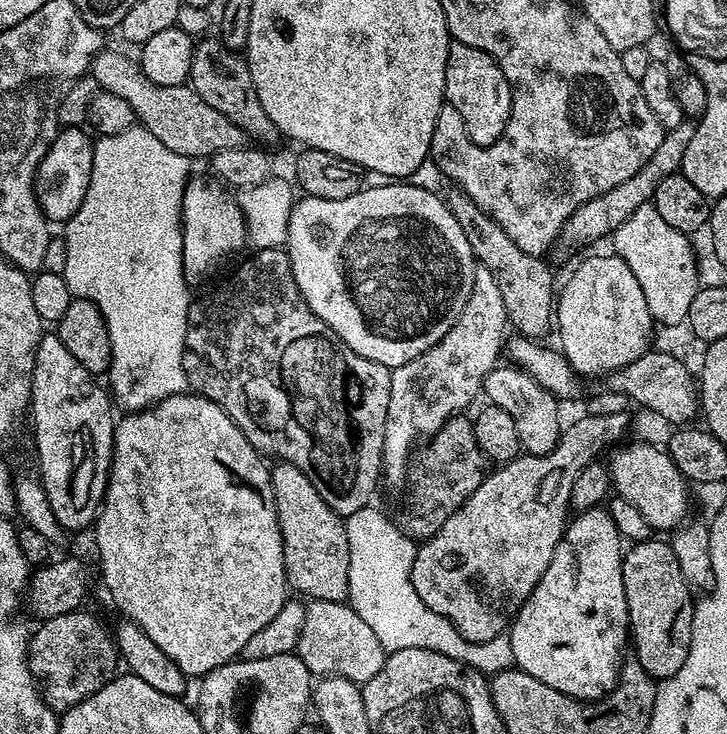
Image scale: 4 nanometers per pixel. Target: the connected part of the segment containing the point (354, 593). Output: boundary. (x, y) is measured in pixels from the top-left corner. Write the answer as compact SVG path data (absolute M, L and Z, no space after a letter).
M369 506L362 510L354 510L354 514L346 517L346 542L350 542L350 582L348 583L347 603L374 630L378 637L378 642L382 642L385 653L397 652L398 650L434 650L438 654L446 654L446 658L454 658L471 668L478 669L485 674L495 674L513 667L512 647L507 635L494 638L490 642L470 642L462 635L453 624L442 614L434 614L418 598L418 590L414 590L412 581L412 567L416 557L417 541L400 531L395 523L388 521L388 516L384 512L379 512L376 506Z

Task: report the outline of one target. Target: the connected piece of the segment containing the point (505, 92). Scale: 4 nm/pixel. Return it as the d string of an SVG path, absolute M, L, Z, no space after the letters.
M452 40L446 54L446 86L444 99L447 107L458 110L466 134L475 144L492 144L506 130L512 109L512 81L509 73L498 66L490 54L478 46L466 46Z

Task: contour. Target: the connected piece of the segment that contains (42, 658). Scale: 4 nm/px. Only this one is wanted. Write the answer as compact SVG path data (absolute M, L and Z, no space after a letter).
M85 610L59 614L58 618L41 621L28 642L28 665L41 681L50 680L44 701L53 712L63 714L78 702L90 698L117 675L118 653L113 635Z

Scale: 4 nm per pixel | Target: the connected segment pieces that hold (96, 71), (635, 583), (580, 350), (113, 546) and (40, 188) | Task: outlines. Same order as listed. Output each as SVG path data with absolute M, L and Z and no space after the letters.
M101 50L92 60L90 74L96 79L97 85L110 94L118 94L134 110L139 127L150 130L158 142L162 142L174 154L182 154L189 158L204 156L211 158L218 150L227 148L243 148L246 144L244 132L226 118L214 106L202 102L198 94L191 88L178 86L158 86L158 82L150 82L146 74L142 74L139 63L120 52Z
M667 539L643 540L629 549L622 556L622 586L628 607L630 644L636 647L633 649L638 662L659 682L678 674L682 662L686 662L692 637L694 593L686 578L682 578L678 558L674 558Z
M615 254L588 256L573 270L564 289L561 292L559 289L554 304L554 328L557 333L560 331L559 351L564 353L576 375L581 378L603 378L622 366L630 366L630 362L642 358L642 354L653 347L654 321L650 306L646 306L646 294L642 294L642 286L638 286L638 278L634 278L630 266L626 266L626 262L622 262L622 258Z
M191 391L180 392L165 400L159 400L150 408L140 412L121 415L116 424L114 446L112 447L112 469L108 475L108 485L100 512L96 515L96 552L100 555L100 572L104 575L104 588L108 596L120 607L120 616L132 620L144 633L159 646L189 678L203 678L218 666L229 664L243 653L246 642L258 634L278 610L282 610L285 600L289 599L290 589L284 569L284 547L280 523L276 513L276 499L272 493L272 473L269 465L264 465L261 453L238 430L238 426L212 400Z
M64 126L59 129L36 171L36 201L49 221L67 222L82 204L90 184L92 169L93 137L80 126Z

